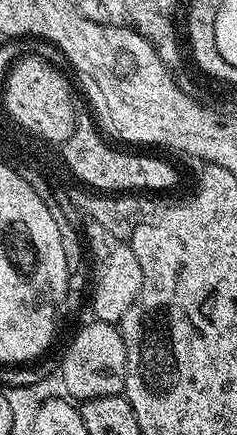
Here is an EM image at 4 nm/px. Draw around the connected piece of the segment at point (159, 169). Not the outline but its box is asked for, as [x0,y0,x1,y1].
[66,110,178,193]

